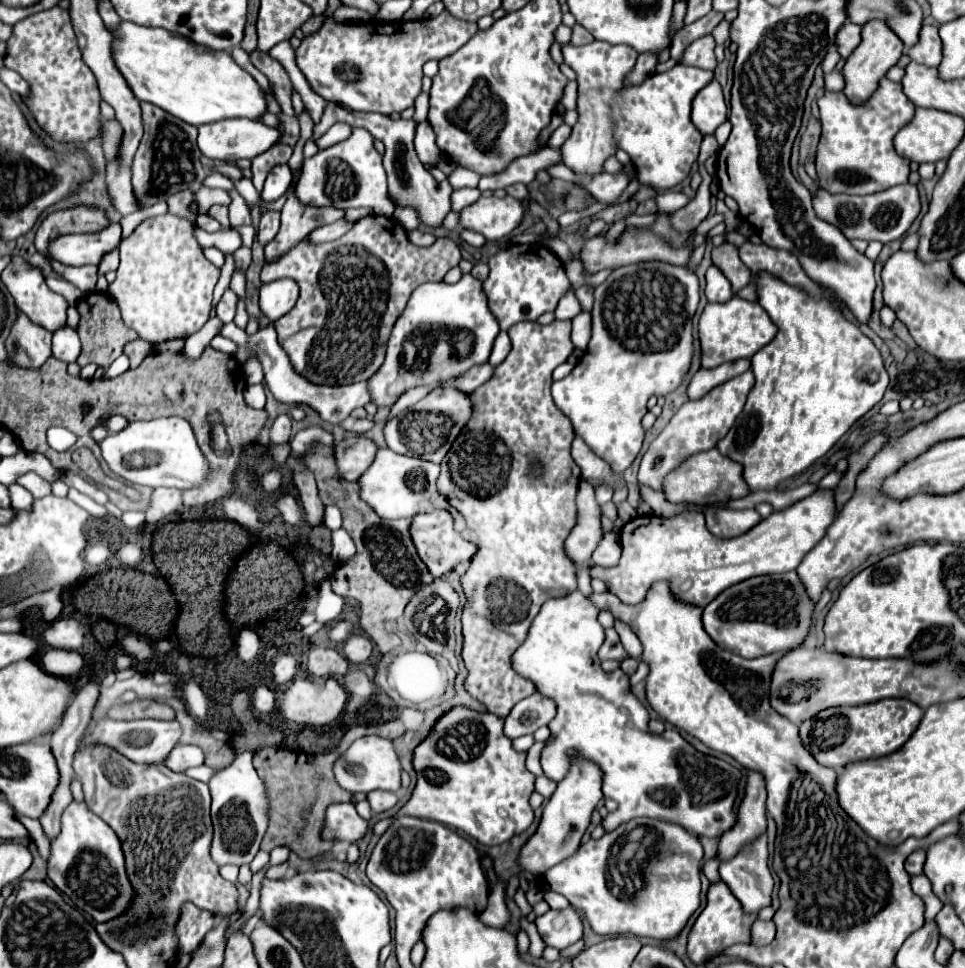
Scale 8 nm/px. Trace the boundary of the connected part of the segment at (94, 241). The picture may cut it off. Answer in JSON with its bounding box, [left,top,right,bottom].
[50,223,120,265]

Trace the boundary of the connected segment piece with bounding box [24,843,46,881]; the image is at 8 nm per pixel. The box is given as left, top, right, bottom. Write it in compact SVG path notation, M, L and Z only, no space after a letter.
M32 843L32 847L30 847L30 851L34 853L34 863L32 863L32 867L24 873L24 879L44 881L44 879L46 879L46 863L44 863L44 859L38 855L34 843Z

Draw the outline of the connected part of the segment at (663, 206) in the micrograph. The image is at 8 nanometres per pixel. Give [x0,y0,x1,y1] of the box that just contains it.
[656,192,689,213]

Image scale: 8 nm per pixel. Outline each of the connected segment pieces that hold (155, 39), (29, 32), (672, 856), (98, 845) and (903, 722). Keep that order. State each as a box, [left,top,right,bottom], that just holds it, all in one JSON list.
[[114,21,268,127],[4,7,100,141],[546,819,704,941],[48,801,136,923],[800,699,922,771]]

